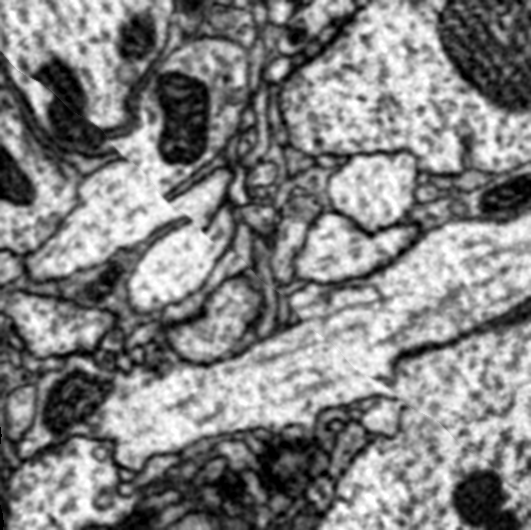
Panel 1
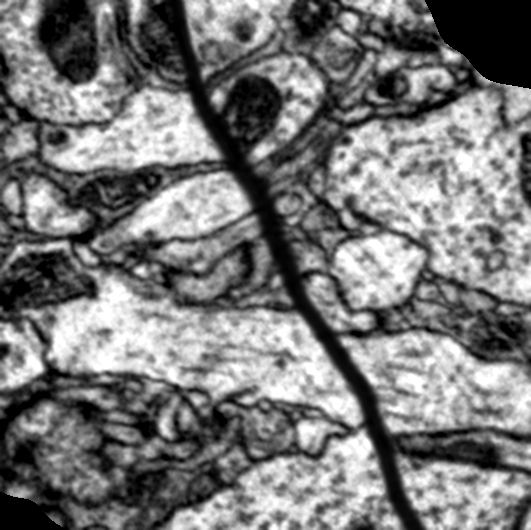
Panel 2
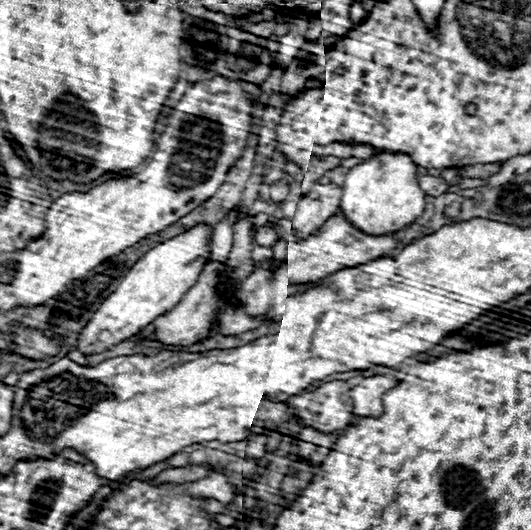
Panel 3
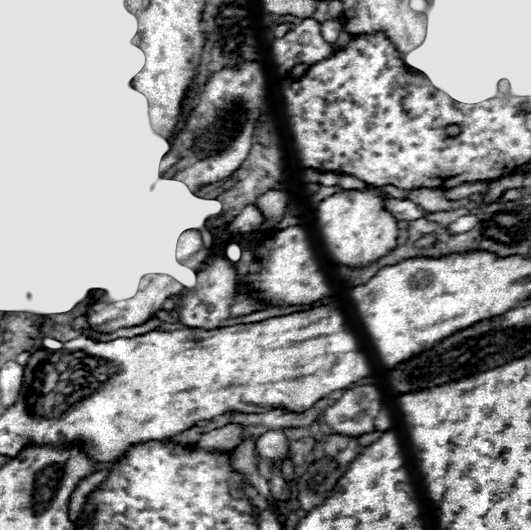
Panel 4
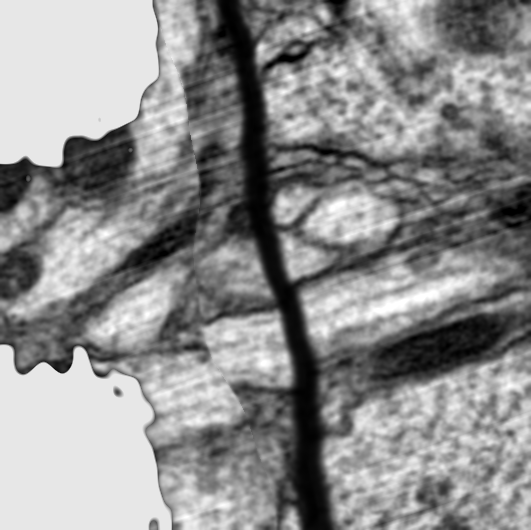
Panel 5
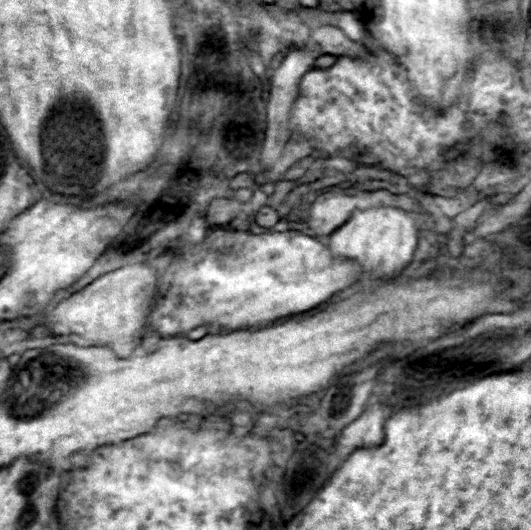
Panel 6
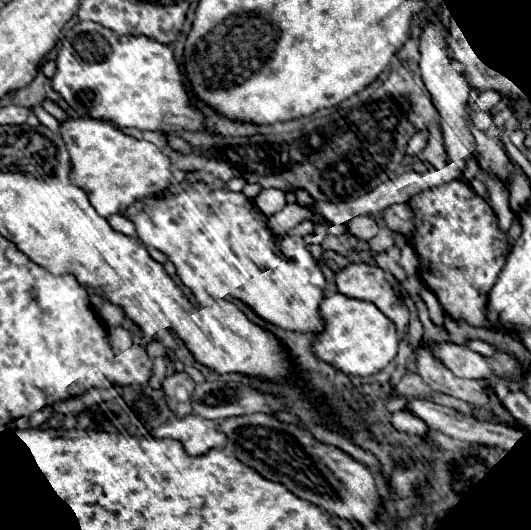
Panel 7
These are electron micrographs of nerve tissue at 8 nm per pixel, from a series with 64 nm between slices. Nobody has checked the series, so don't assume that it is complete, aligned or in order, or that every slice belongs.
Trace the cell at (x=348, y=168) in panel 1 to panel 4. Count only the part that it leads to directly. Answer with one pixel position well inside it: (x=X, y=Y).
(x=351, y=232)

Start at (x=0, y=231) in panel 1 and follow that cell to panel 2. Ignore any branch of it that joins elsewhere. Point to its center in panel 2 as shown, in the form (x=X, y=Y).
(x=53, y=32)

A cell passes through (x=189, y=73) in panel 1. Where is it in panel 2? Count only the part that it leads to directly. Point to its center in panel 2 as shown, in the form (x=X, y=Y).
(x=253, y=115)

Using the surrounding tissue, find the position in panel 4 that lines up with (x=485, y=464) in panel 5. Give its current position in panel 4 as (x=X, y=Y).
(x=473, y=486)

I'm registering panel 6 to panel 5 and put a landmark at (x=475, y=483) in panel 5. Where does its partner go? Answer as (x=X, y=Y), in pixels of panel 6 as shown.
(x=489, y=497)

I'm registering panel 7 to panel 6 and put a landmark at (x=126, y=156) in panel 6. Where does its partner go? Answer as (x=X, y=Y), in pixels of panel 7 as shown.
(x=262, y=95)

